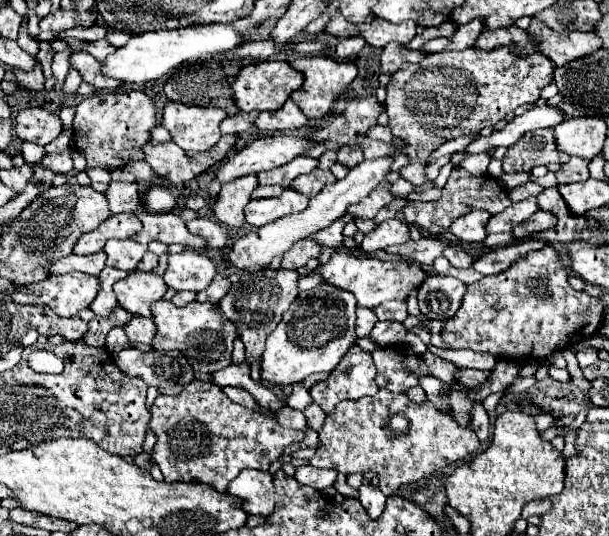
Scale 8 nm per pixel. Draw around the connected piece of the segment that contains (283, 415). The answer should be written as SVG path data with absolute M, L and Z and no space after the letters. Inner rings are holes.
M283 406L281 410L277 410L277 412L275 412L275 418L277 418L277 422L279 422L281 426L285 426L285 428L305 430L305 426L307 426L305 414L303 414L301 410L293 410L293 408L289 408L289 406Z

